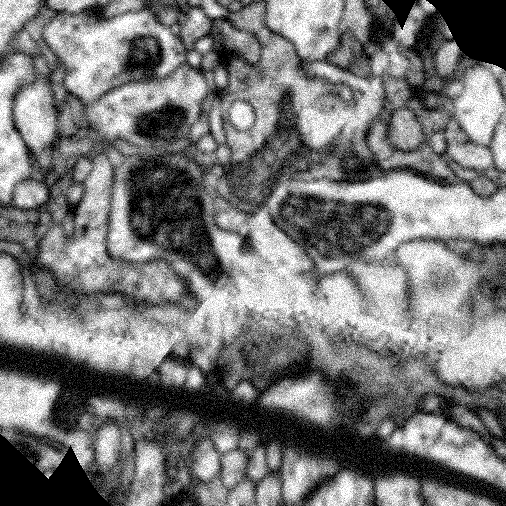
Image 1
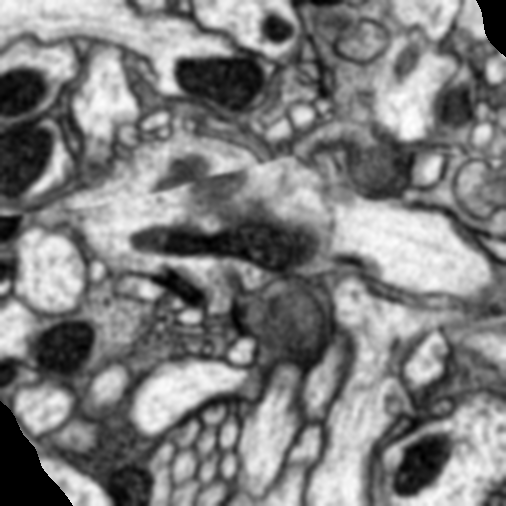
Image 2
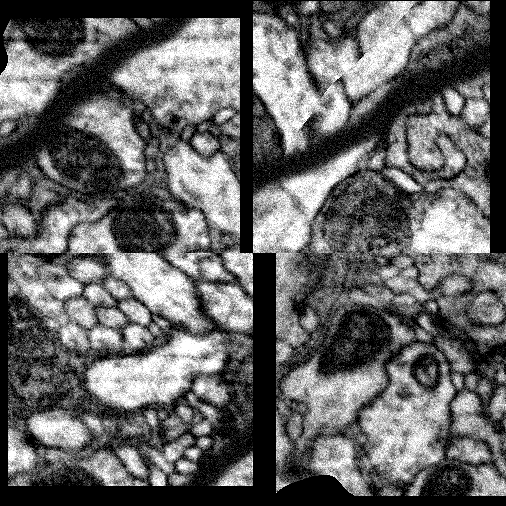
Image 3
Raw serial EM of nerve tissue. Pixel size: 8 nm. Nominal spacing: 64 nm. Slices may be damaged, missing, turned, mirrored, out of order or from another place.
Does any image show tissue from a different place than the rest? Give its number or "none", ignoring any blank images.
none

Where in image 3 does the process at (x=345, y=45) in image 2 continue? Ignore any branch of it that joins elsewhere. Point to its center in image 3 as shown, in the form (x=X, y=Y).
(x=487, y=309)

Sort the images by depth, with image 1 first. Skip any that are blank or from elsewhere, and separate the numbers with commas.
1, 3, 2

